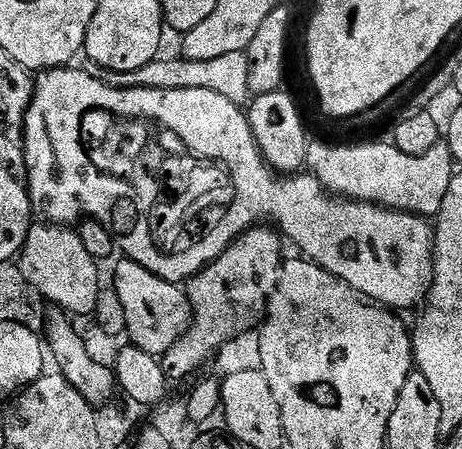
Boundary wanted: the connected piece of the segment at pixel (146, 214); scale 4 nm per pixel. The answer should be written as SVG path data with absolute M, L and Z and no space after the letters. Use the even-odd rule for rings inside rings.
M76 66L55 67L51 71L38 74L33 89L33 100L25 118L25 164L29 170L29 196L33 210L42 220L54 225L77 225L88 216L111 232L124 254L133 262L143 265L160 279L178 285L188 284L189 280L214 263L244 231L264 224L266 220L286 240L298 247L304 258L317 263L325 271L339 277L346 285L364 297L368 302L394 312L402 313L408 307L416 308L424 304L429 288L433 285L435 274L435 231L428 218L410 215L407 211L391 211L376 203L358 203L352 199L340 198L325 190L325 187L312 173L293 173L288 177L278 177L273 168L261 156L259 145L251 133L249 116L240 106L211 89L155 89L155 88L111 88L96 80L88 70L76 71ZM149 187L149 199L141 191Z

